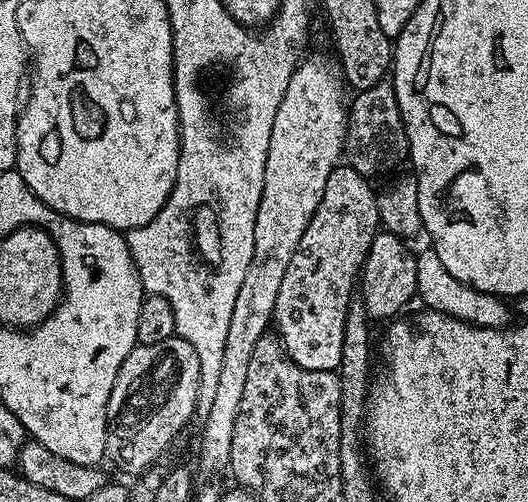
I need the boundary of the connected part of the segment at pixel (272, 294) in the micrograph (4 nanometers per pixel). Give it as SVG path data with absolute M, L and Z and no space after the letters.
M314 56L311 60L306 58L299 63L288 82L288 90L284 90L284 98L280 98L280 110L276 110L276 118L272 122L272 138L268 138L268 158L264 166L264 190L260 194L260 206L256 210L252 262L248 262L244 282L236 293L232 322L228 322L228 342L224 342L224 366L220 366L220 382L216 382L212 410L204 413L206 422L202 426L202 442L198 446L198 472L196 468L197 479L199 476L199 481L202 482L213 481L214 472L221 468L223 471L230 463L232 430L236 430L236 414L240 414L240 397L244 394L244 385L248 379L248 362L252 362L252 350L256 350L256 342L267 335L271 327L276 294L280 294L284 270L288 270L288 262L292 262L292 254L296 254L296 246L300 246L300 238L304 238L304 230L308 230L308 222L312 222L312 214L316 214L320 198L324 198L328 174L332 174L332 170L339 167L340 157L346 146L348 88L344 83L341 67L333 59L330 60L324 56Z

